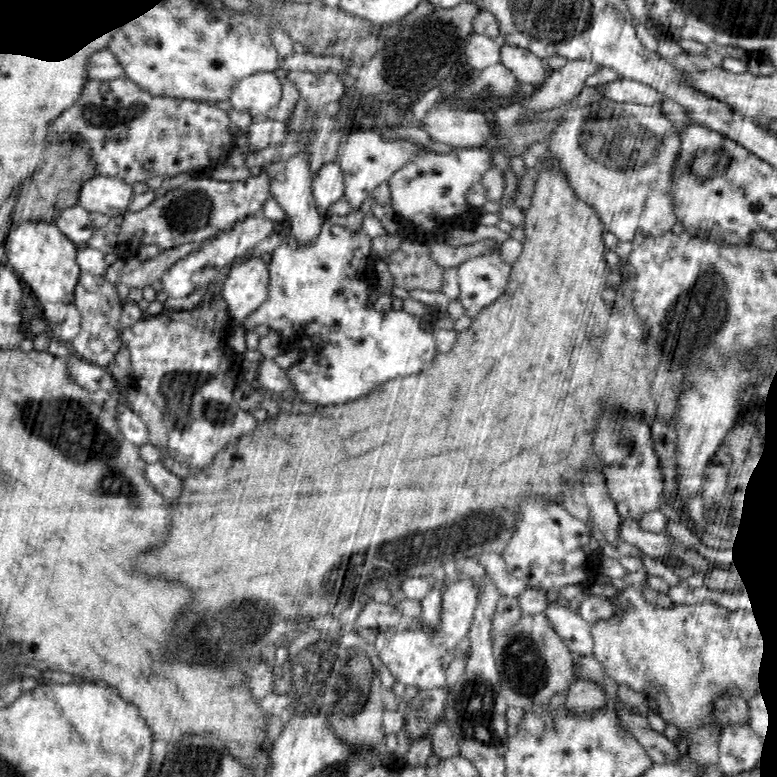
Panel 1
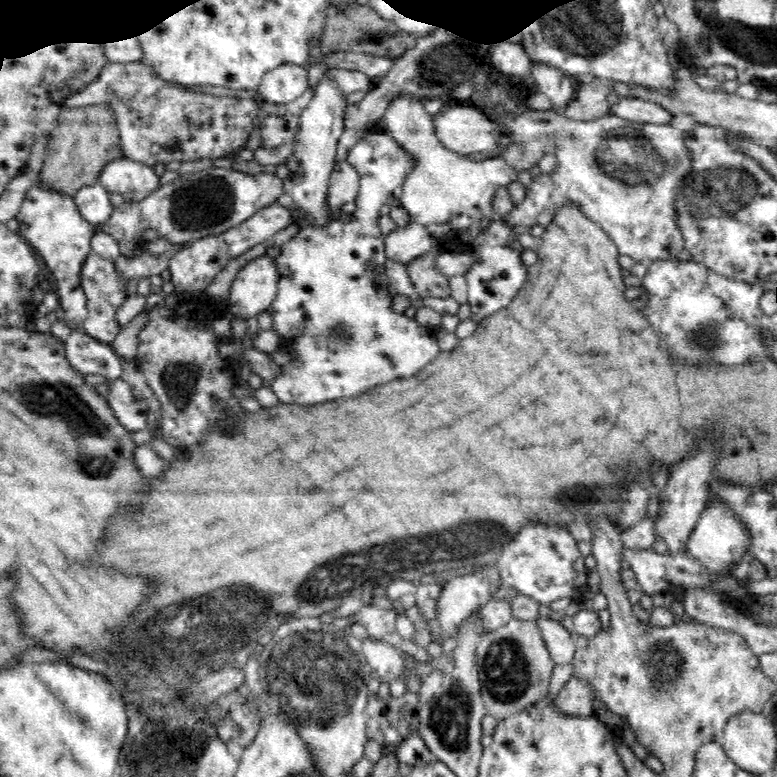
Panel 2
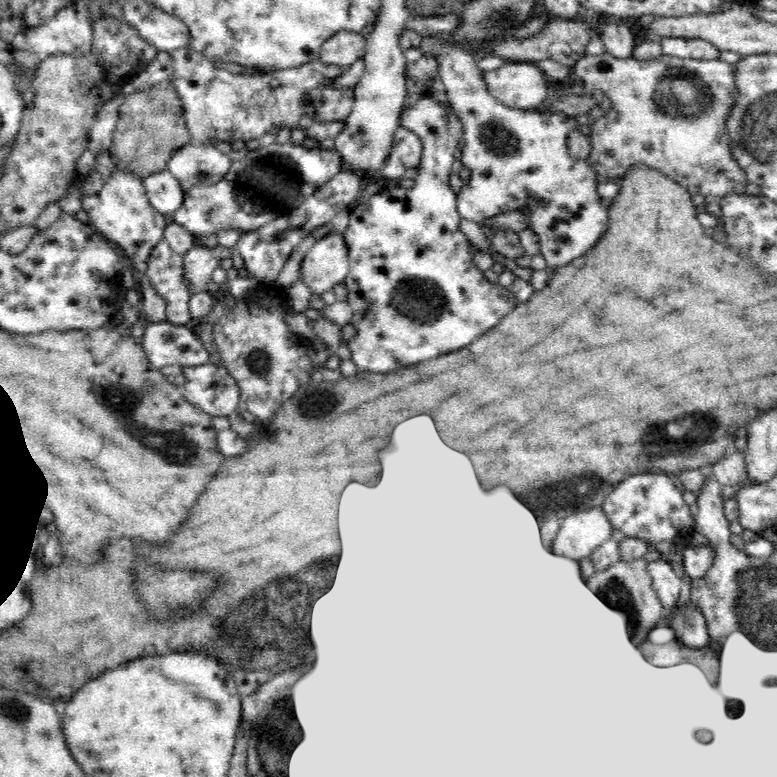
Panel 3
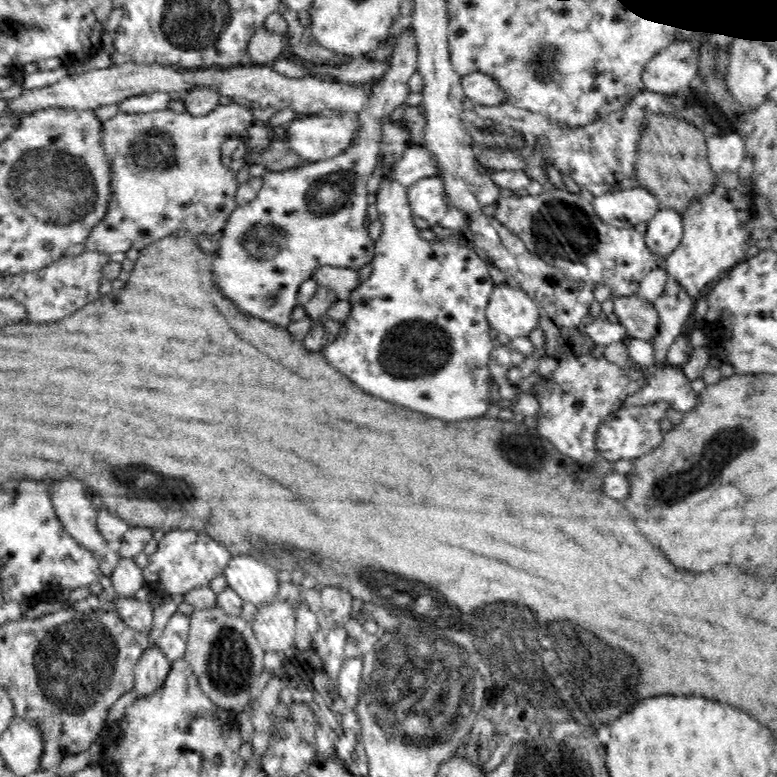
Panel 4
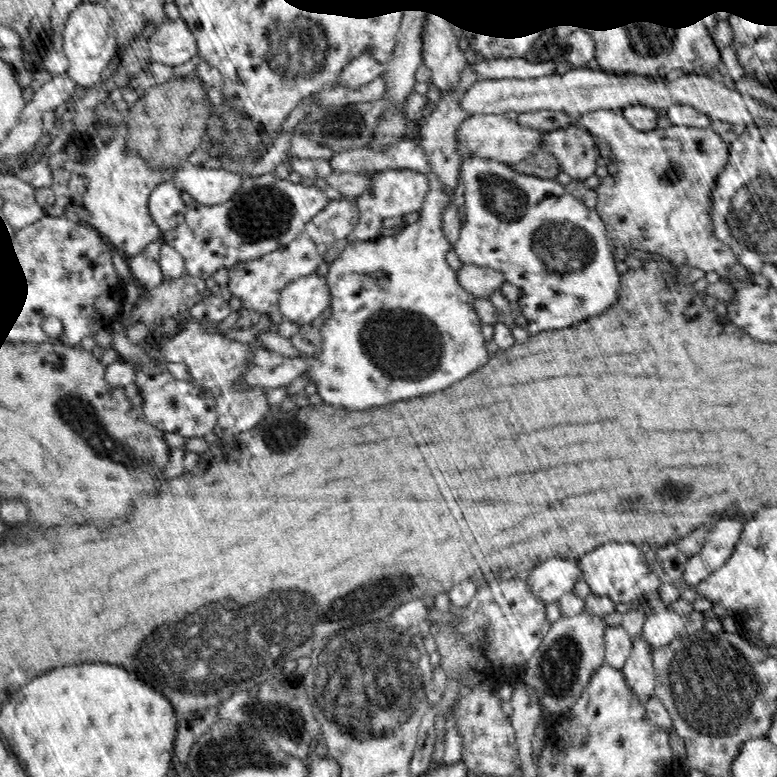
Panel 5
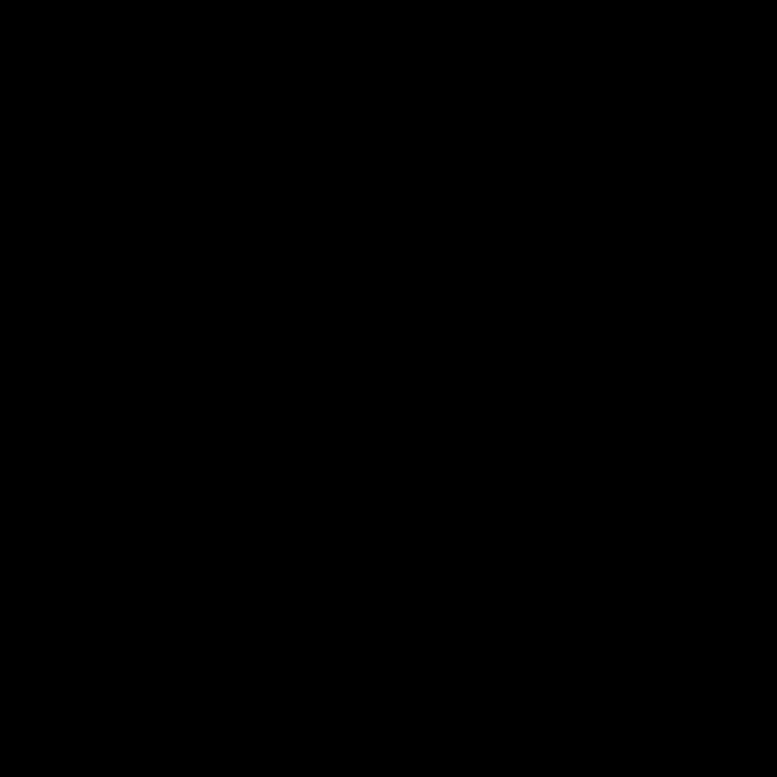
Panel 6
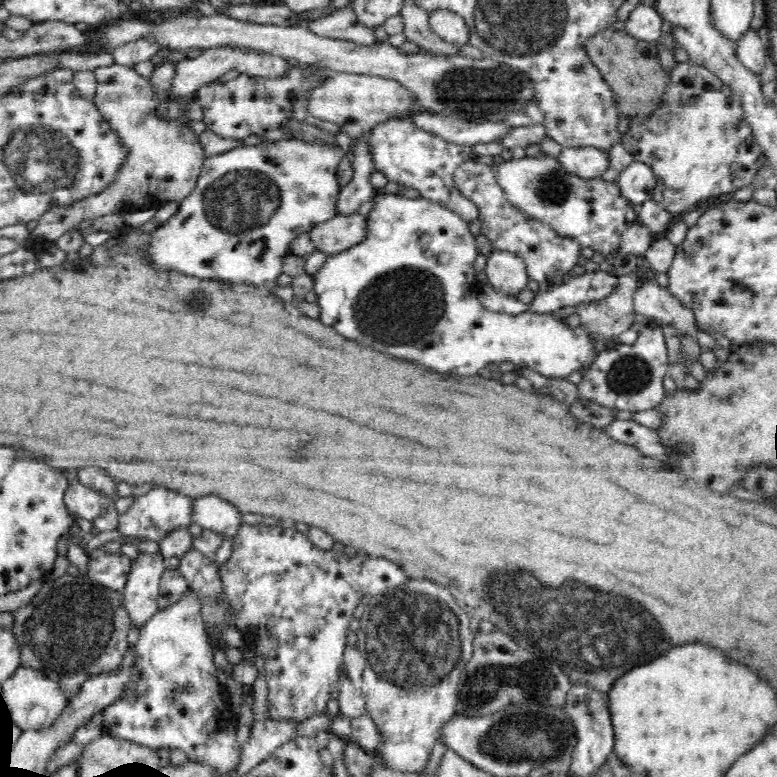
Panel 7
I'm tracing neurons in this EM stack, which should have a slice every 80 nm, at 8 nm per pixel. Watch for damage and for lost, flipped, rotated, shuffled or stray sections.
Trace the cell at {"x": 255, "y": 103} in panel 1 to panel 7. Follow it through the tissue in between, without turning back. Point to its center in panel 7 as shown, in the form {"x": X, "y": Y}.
{"x": 446, "y": 26}

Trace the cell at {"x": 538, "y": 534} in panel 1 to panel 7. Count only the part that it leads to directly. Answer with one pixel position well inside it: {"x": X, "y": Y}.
{"x": 153, "y": 516}

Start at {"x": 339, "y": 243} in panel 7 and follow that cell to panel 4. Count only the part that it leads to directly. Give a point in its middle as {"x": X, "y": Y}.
{"x": 342, "y": 281}

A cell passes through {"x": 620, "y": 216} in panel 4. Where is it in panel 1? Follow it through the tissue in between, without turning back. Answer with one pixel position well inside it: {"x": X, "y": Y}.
{"x": 105, "y": 194}

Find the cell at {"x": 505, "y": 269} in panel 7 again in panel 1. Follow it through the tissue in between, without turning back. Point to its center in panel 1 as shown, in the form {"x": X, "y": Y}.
{"x": 246, "y": 288}

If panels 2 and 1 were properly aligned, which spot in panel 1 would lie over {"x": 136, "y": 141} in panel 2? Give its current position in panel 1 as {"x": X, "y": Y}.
{"x": 117, "y": 159}

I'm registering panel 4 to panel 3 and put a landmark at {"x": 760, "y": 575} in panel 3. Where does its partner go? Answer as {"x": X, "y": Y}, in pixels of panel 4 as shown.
{"x": 81, "y": 631}

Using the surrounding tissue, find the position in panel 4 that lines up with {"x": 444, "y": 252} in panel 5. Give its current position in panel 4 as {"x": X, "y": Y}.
{"x": 380, "y": 257}

